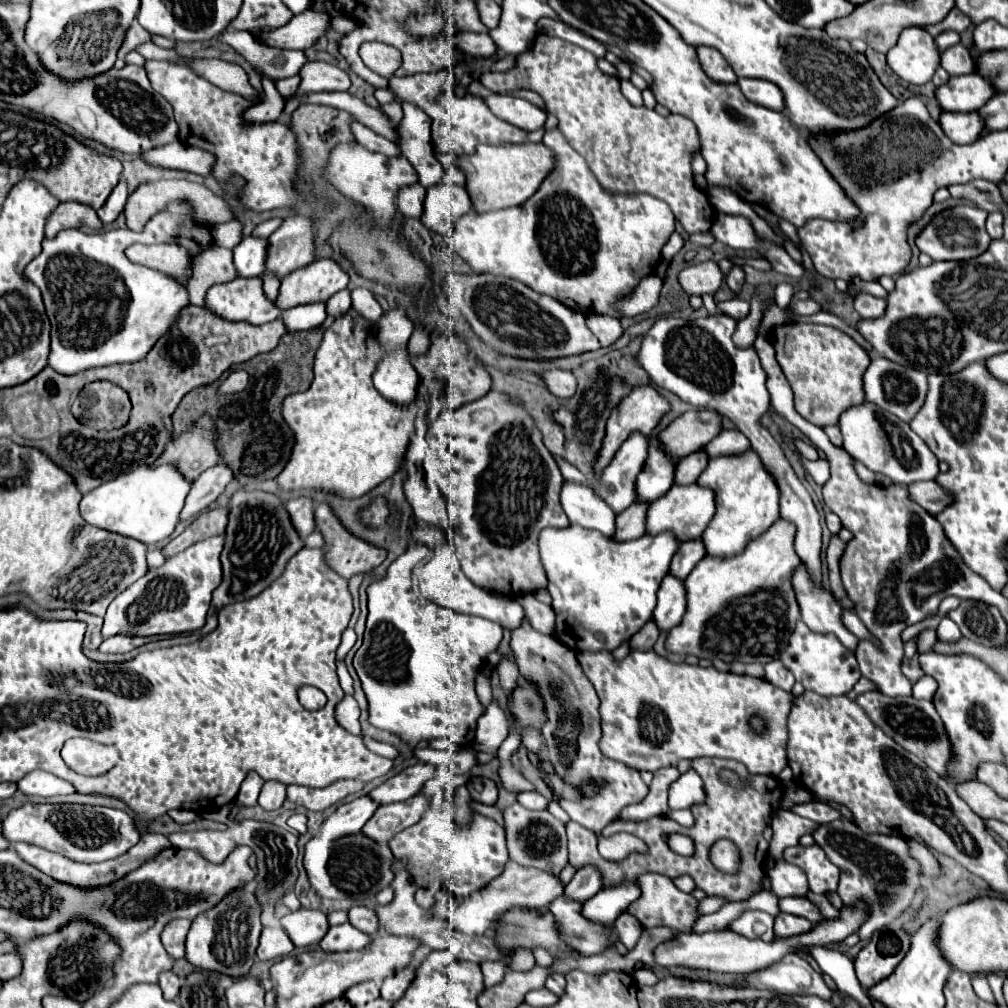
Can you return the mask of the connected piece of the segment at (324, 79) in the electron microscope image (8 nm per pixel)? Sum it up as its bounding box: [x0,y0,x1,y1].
[293,60,351,96]

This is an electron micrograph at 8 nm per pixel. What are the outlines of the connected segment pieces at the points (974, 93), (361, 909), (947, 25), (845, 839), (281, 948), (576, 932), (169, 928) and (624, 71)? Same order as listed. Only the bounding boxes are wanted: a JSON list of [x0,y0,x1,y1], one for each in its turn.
[[935,72,995,112],[349,906,381,934],[939,8,971,32],[813,818,919,940],[257,926,293,960],[549,896,613,956],[161,918,191,960],[605,51,632,79]]

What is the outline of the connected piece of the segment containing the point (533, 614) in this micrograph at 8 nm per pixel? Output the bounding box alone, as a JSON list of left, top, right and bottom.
[515,594,555,634]

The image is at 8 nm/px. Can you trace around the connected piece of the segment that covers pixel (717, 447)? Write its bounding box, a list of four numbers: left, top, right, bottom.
[703,430,751,458]

